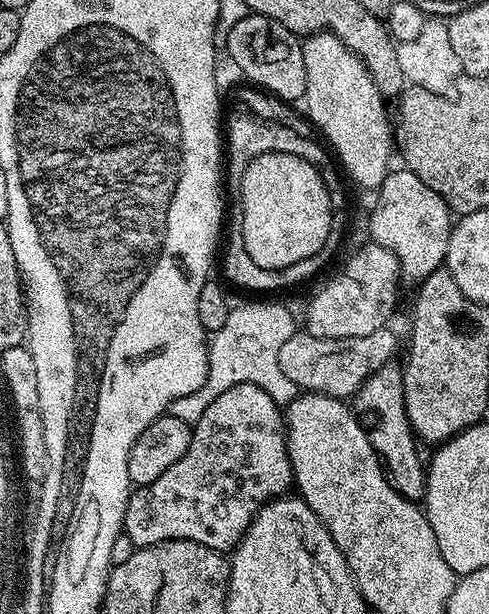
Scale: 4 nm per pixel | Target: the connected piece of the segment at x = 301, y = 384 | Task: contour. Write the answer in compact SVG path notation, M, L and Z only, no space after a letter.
M388 326L375 329L375 333L367 333L367 337L343 337L342 339L324 339L308 333L295 333L287 337L286 343L279 348L279 369L287 373L290 381L295 381L298 389L305 393L330 395L336 399L348 400L357 394L357 390L368 381L383 365L387 365L397 349L397 339L389 332Z

